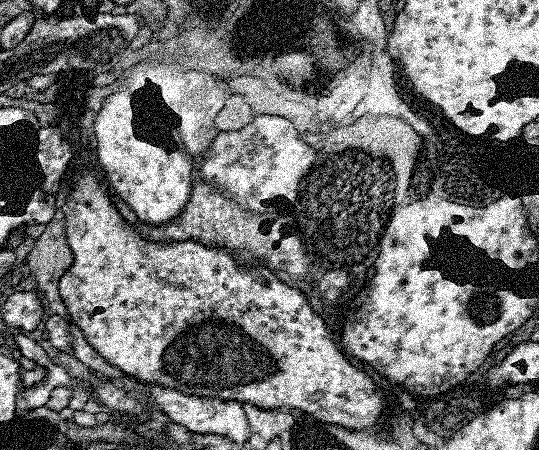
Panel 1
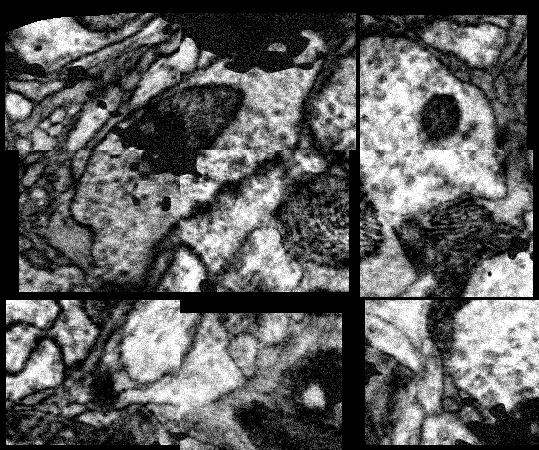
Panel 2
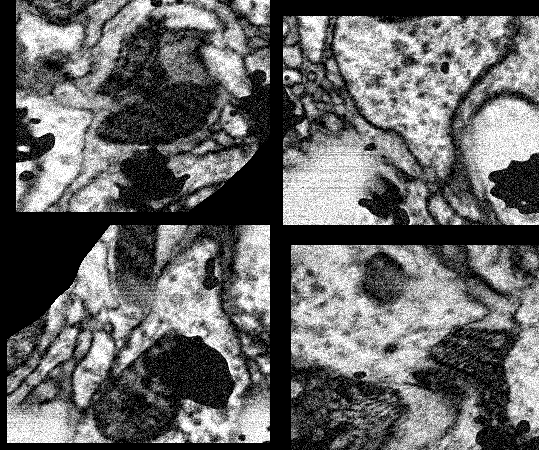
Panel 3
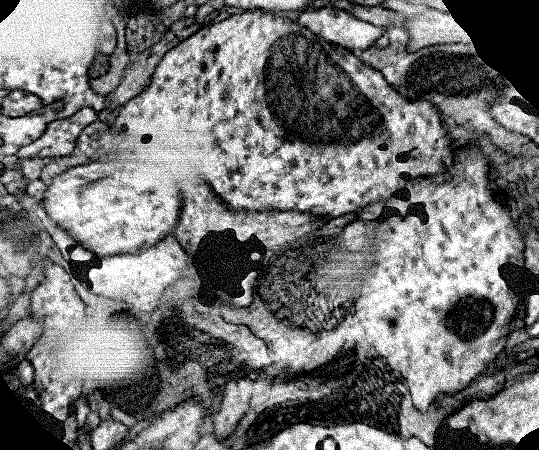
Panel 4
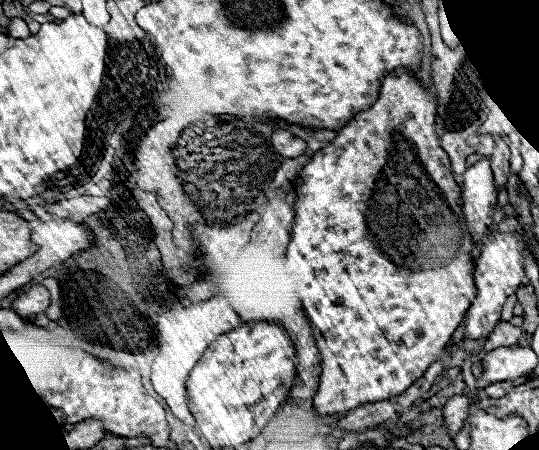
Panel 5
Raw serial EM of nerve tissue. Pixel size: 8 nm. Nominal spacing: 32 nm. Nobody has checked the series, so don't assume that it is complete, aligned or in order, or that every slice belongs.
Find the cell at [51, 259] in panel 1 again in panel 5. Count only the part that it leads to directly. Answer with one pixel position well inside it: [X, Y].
[371, 415]

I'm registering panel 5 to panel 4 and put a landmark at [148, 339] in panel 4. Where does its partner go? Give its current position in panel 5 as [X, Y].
[133, 303]

